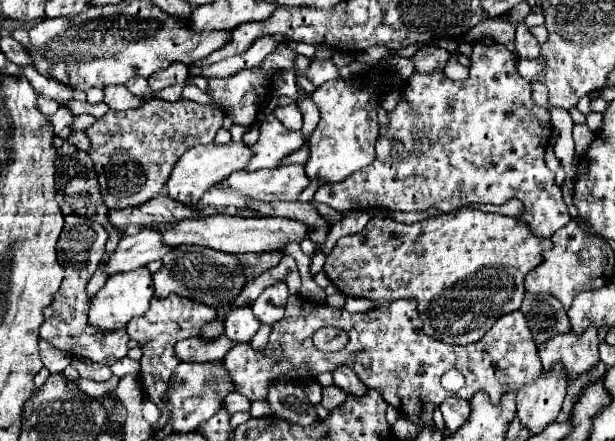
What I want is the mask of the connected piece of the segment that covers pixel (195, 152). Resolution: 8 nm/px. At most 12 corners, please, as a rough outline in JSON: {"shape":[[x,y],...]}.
{"shape":[[244,143],[196,145],[180,157],[168,195],[198,205],[202,195],[246,169]]}

